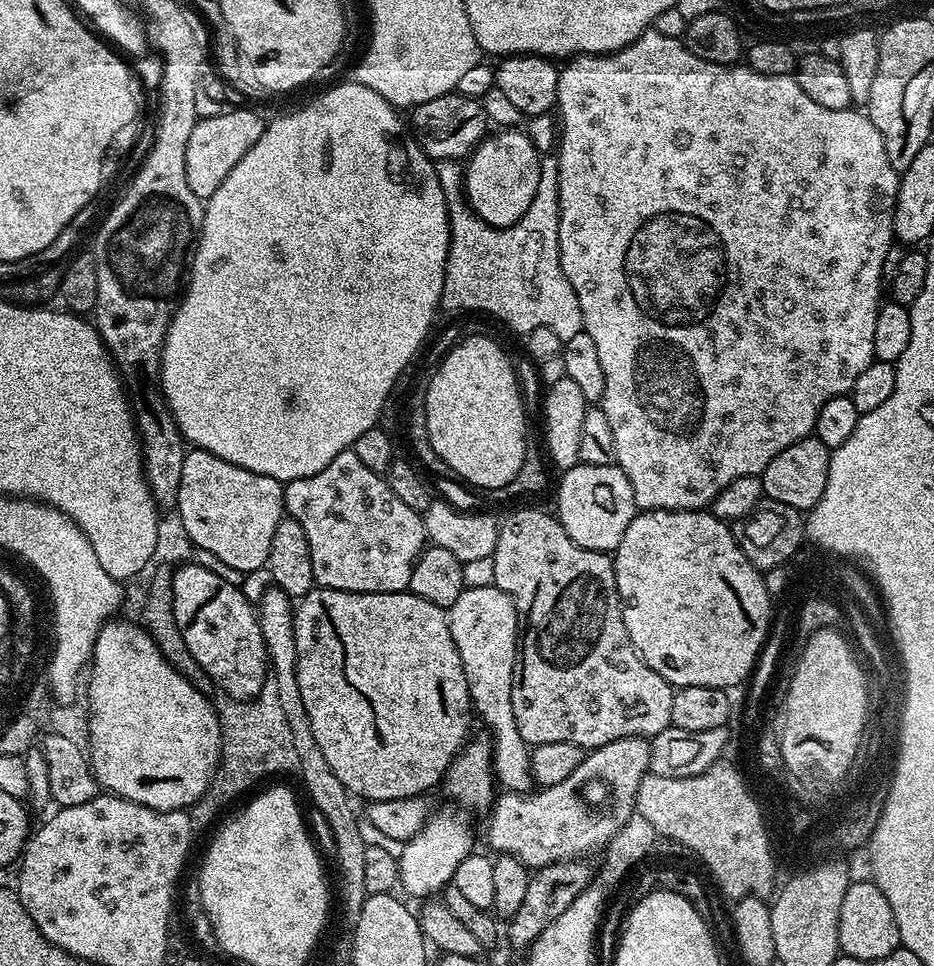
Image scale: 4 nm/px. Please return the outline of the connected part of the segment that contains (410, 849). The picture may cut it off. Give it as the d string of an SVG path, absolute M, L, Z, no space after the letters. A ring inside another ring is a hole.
M428 818L423 826L404 841L404 849L398 858L400 861L399 887L405 888L412 896L432 898L452 883L454 870L462 858L473 855L472 832L460 820L434 820Z

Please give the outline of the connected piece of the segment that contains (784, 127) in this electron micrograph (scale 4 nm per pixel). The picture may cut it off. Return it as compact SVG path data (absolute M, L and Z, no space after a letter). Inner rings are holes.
M649 30L643 32L632 44L616 52L598 56L573 56L567 61L565 68L559 69L558 98L556 108L560 112L560 150L558 150L560 181L560 225L558 226L558 246L560 247L561 268L578 296L582 310L584 329L594 338L594 347L598 350L598 362L602 362L602 374L606 374L606 390L602 407L610 427L614 430L614 450L616 464L627 474L634 490L634 502L640 510L670 510L671 512L694 512L704 510L715 500L716 495L730 482L747 476L760 476L770 466L770 462L786 446L794 446L794 442L804 440L813 435L818 410L830 402L835 396L849 395L858 382L858 374L866 370L874 359L874 318L878 318L878 310L882 303L882 277L889 263L888 251L894 245L892 219L896 209L896 195L900 185L900 173L890 166L890 158L886 158L886 146L882 146L882 134L878 134L878 126L863 111L843 108L842 110L826 110L826 106L818 106L802 86L798 86L795 75L775 76L774 74L758 74L747 66L729 66L727 64L711 64L695 56L685 48L683 39L664 37L660 32Z

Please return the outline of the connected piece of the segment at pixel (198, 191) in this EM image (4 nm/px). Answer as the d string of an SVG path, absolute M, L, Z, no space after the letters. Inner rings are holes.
M229 107L222 114L217 116L201 116L196 121L194 130L190 130L190 142L186 142L186 182L190 182L190 190L200 201L207 201L218 186L238 166L242 154L262 138L266 127L265 117L258 113L251 112L248 108Z

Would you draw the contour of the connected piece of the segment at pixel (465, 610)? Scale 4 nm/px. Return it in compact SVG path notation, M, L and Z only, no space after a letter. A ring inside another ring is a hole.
M478 586L465 588L452 607L447 609L447 614L450 634L462 658L471 707L492 731L492 767L499 787L509 793L531 793L534 781L530 745L522 738L522 734L518 734L511 703L500 704L500 692L511 693L514 669L518 663L516 604L501 588Z

